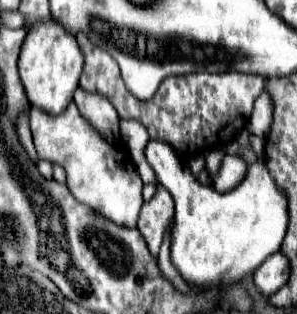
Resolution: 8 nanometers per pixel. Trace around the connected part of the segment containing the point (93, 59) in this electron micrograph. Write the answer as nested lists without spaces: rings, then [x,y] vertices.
[[[79,32],[77,42],[85,56],[85,68],[81,74],[81,88],[85,92],[99,92],[119,112],[121,118],[133,118],[141,122],[153,140],[163,140],[175,144],[181,156],[193,156],[201,152],[209,152],[213,148],[225,148],[231,140],[237,140],[239,134],[247,128],[249,116],[253,110],[253,102],[263,92],[265,80],[259,76],[247,76],[239,72],[225,72],[225,74],[209,74],[209,72],[195,72],[195,74],[181,74],[181,76],[167,76],[161,82],[157,94],[141,102],[131,92],[127,92],[119,66],[111,58],[109,52],[89,42],[89,38]]]

